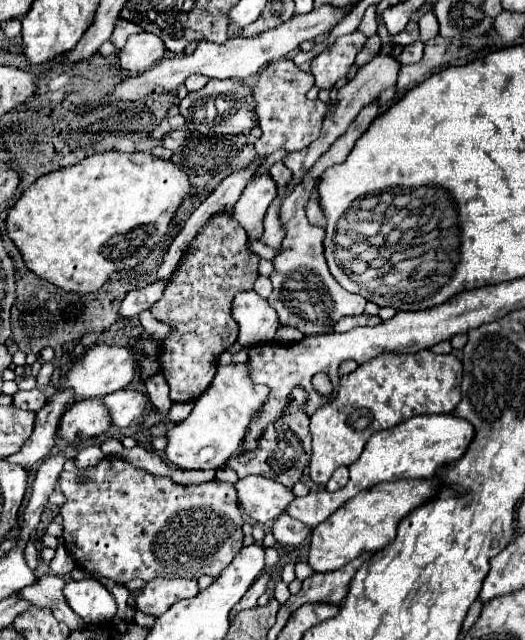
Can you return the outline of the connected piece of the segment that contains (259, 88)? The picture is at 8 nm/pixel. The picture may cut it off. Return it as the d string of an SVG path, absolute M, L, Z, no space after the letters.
M280 59L276 63L270 63L266 69L260 71L258 83L252 91L252 99L256 103L254 105L256 123L262 129L262 137L256 139L254 147L262 159L266 159L278 149L284 149L286 153L300 151L320 135L320 127L326 115L326 103L322 103L320 99L310 101L306 97L312 85L314 85L312 75L304 73L290 59Z

